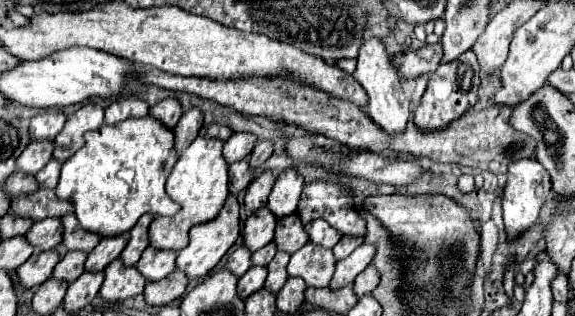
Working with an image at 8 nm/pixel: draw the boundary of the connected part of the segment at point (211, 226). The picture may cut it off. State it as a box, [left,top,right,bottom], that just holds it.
[177,194,239,280]

